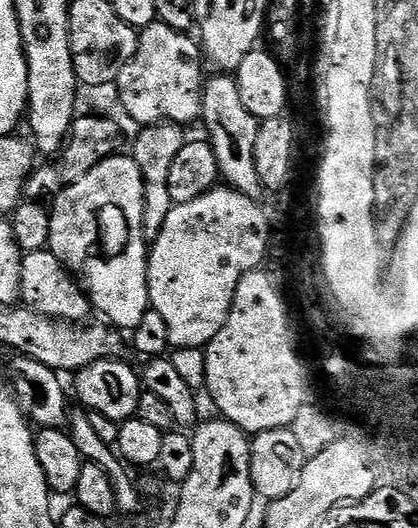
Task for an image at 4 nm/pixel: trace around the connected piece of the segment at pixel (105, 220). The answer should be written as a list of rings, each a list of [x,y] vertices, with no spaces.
[[[115,153],[100,161],[100,165],[80,177],[80,181],[71,183],[59,195],[53,196],[48,250],[78,280],[79,287],[90,300],[91,308],[97,314],[99,311],[106,318],[103,320],[107,324],[130,333],[136,325],[140,325],[144,313],[151,310],[151,305],[148,289],[148,245],[142,232],[144,181],[140,177],[140,169],[136,169],[136,161],[129,154],[122,154]]]

